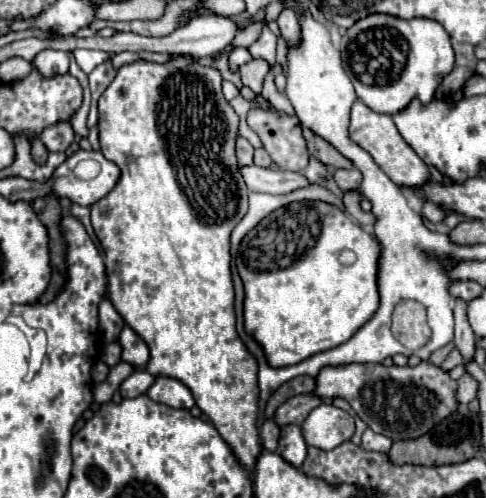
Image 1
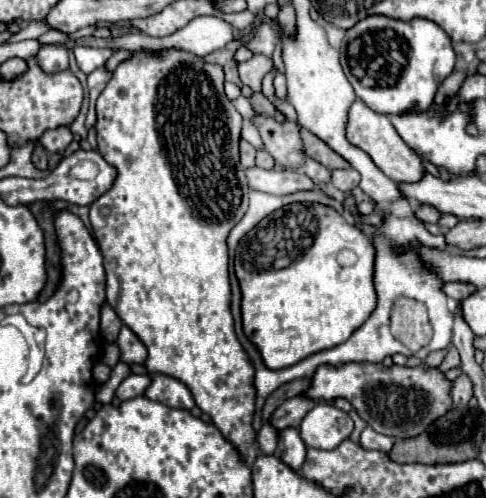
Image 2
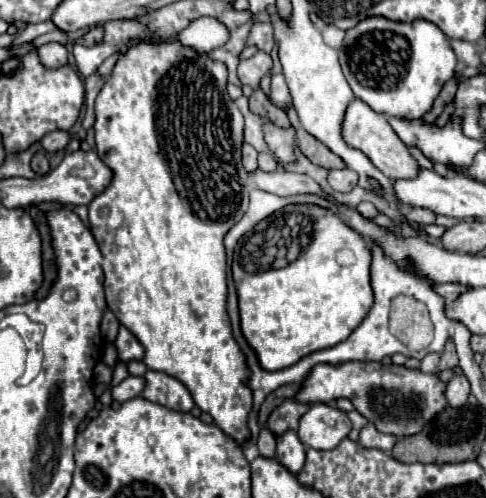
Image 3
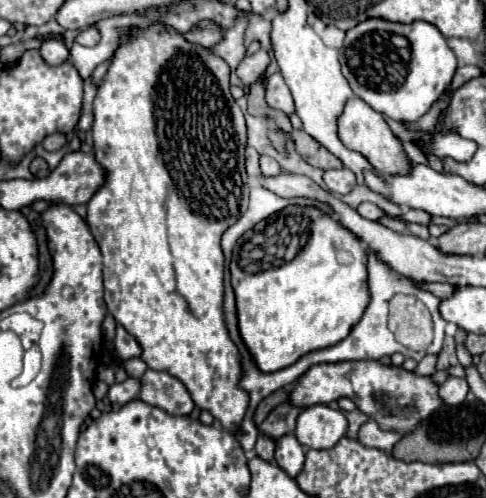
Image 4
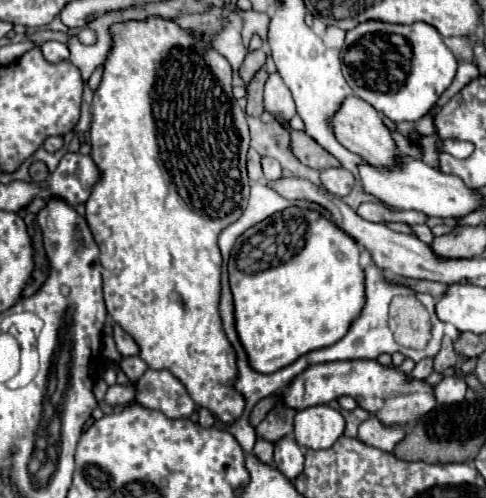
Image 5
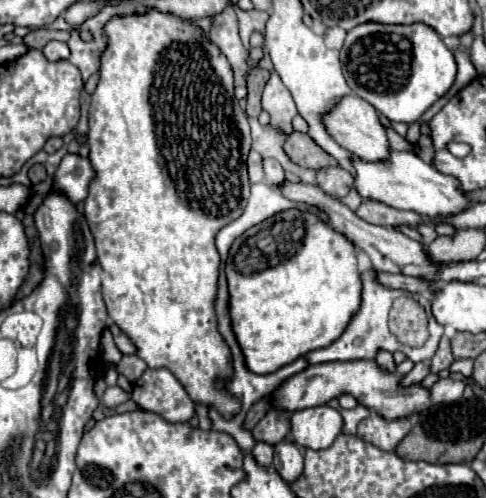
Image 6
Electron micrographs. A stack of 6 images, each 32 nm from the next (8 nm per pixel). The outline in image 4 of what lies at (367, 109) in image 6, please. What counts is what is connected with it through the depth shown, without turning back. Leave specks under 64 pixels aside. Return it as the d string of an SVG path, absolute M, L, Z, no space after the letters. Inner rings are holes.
M352 98L348 100L342 116L340 116L340 124L338 124L338 132L340 132L340 140L346 144L346 148L352 148L360 154L364 154L368 158L368 162L380 170L382 174L388 176L402 176L408 174L412 168L412 160L408 158L408 154L402 148L402 142L394 136L394 132L390 130L390 126L384 120L384 114L372 110L364 100L360 98Z

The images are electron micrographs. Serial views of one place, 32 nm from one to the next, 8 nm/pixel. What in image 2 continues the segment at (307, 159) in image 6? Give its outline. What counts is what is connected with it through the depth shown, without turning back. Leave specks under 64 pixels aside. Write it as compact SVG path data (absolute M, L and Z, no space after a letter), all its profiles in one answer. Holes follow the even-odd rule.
M306 128L300 130L302 140L304 140L304 150L308 152L310 158L314 158L316 162L324 164L328 170L336 170L336 168L350 168L350 164L336 154L326 142L322 142L318 136L314 136L312 132L308 132Z

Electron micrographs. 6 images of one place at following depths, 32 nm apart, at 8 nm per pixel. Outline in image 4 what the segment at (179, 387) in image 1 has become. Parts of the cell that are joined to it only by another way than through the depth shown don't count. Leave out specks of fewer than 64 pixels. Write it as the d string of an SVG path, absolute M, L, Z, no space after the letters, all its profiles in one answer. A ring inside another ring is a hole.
M146 370L142 378L140 400L164 408L168 414L190 414L194 408L186 386L168 372L156 370Z

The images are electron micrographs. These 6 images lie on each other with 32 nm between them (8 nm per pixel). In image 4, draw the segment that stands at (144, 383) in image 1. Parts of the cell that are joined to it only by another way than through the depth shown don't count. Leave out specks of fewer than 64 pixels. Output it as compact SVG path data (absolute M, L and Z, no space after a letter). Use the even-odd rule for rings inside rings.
M128 378L122 384L112 384L108 390L108 398L110 402L118 402L118 404L126 404L130 400L134 400L140 394L140 380L138 378Z

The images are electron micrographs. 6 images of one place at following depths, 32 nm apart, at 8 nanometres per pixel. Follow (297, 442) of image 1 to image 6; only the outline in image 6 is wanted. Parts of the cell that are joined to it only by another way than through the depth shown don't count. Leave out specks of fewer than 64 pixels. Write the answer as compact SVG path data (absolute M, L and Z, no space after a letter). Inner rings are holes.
M290 438L274 446L274 468L280 472L280 476L284 476L286 482L294 482L300 476L304 468L304 458L300 448Z

